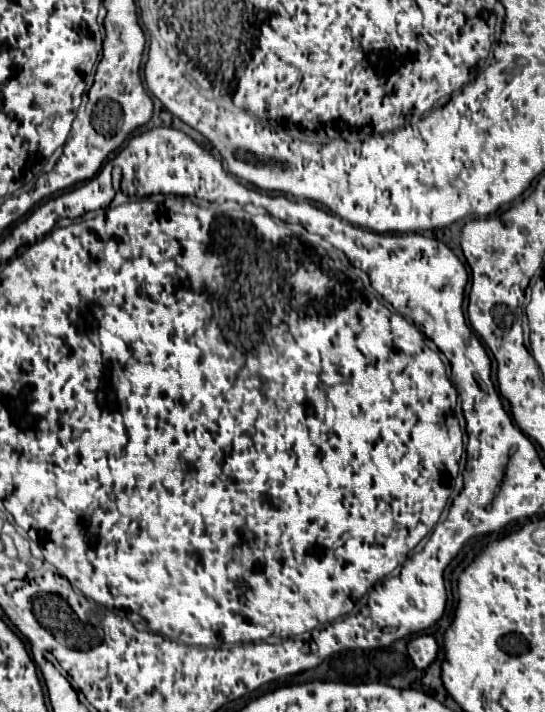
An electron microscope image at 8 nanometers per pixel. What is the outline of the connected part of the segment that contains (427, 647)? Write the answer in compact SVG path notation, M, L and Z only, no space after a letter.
M418 636L418 638L412 638L408 644L408 656L412 660L412 664L416 668L426 668L430 662L434 662L440 646L438 642L432 638L432 636Z

